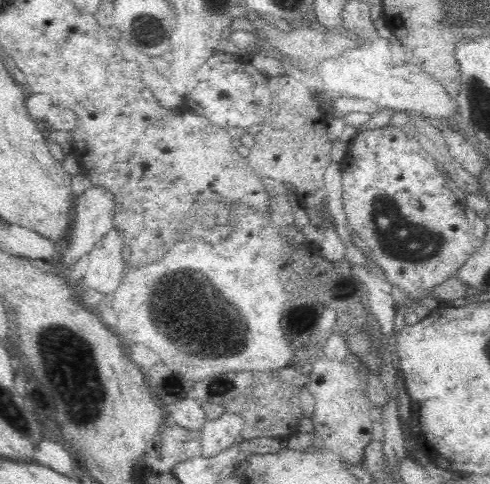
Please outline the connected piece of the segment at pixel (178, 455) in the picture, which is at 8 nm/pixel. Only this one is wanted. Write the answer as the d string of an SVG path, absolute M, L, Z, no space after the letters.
M167 421L157 440L164 466L201 456L200 430L190 430Z

